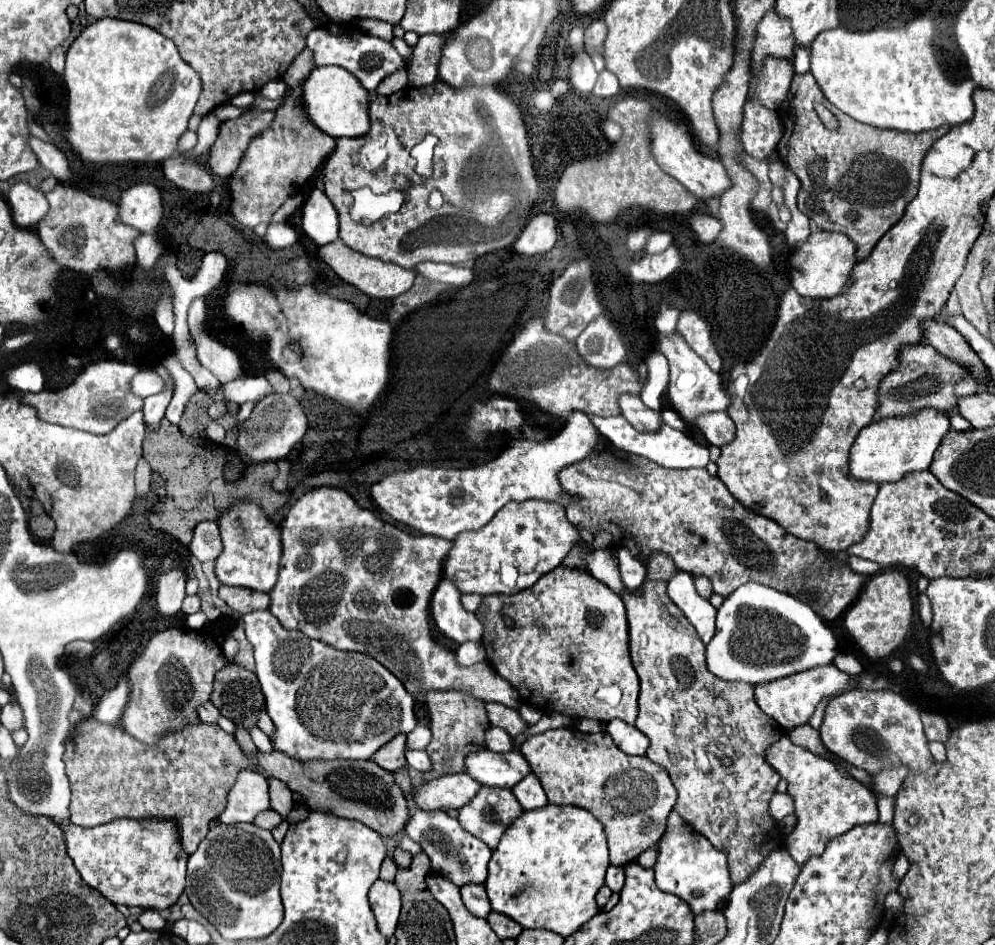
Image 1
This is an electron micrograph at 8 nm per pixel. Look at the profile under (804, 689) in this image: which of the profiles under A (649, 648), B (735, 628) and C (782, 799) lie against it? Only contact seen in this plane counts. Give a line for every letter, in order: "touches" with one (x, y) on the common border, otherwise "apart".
A: touches (766, 713)
B: touches (793, 674)
C: apart

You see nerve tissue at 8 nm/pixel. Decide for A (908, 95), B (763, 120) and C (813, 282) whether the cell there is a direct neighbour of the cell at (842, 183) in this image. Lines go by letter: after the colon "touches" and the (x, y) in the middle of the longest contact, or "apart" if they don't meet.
A: touches (865, 122)
B: touches (782, 129)
C: touches (847, 237)

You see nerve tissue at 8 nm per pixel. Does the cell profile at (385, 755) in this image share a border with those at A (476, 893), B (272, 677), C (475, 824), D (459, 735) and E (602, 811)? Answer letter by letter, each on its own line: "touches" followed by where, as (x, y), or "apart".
A: apart
B: touches (388, 741)
C: apart
D: apart
E: apart

